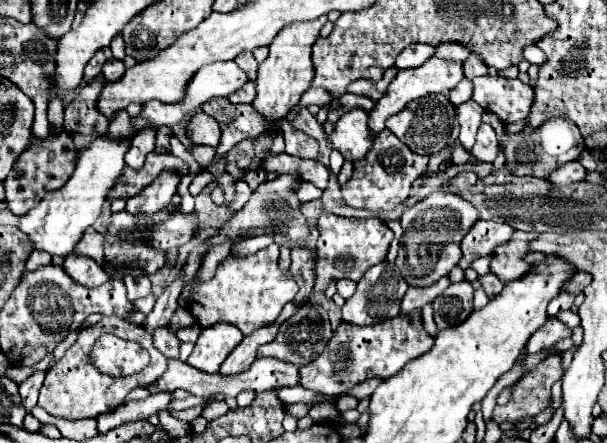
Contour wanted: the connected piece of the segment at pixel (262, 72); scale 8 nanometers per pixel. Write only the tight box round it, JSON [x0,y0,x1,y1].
[252,17,326,131]

